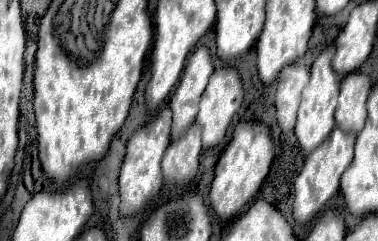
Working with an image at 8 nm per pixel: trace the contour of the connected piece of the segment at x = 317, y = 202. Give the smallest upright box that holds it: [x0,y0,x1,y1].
[294,127,356,223]

